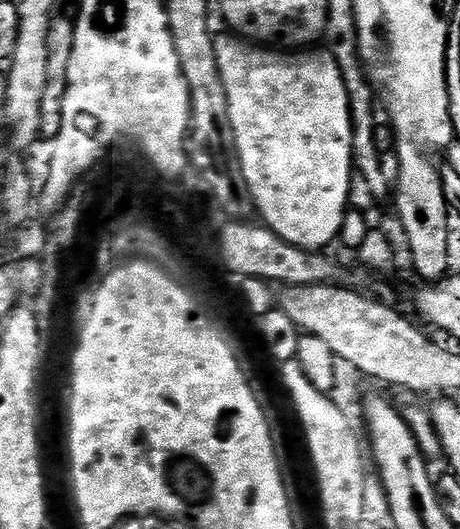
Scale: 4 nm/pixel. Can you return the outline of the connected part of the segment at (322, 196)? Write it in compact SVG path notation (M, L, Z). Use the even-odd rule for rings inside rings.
M228 35L228 36L232 36L232 37L220 37L220 36L217 36L217 37L216 37L216 38L215 38L215 42L216 42L216 63L217 63L217 65L218 65L218 71L219 71L219 72L220 72L220 78L221 78L221 79L222 79L222 87L223 87L223 88L224 88L224 90L225 90L225 91L226 91L226 103L227 103L227 104L228 104L228 128L229 128L229 130L230 130L230 140L231 140L231 142L232 142L232 144L233 144L233 146L234 146L234 152L235 152L235 155L236 155L236 159L237 159L237 162L238 162L238 168L239 168L239 170L240 170L240 176L241 176L241 178L242 178L242 185L243 185L243 188L244 188L244 189L245 189L245 190L246 190L246 193L247 193L247 196L248 196L248 197L249 197L249 198L250 198L250 201L251 201L251 197L250 197L250 196L252 196L252 201L253 201L253 203L254 203L254 204L256 204L256 209L257 209L257 211L258 211L258 212L260 212L260 217L261 217L261 218L260 218L260 217L259 217L259 220L260 220L260 221L261 221L261 222L263 222L263 224L264 224L264 225L265 225L265 226L267 226L267 228L269 228L269 229L271 229L271 230L272 230L272 232L274 232L274 233L277 233L277 235L278 235L278 236L279 236L279 237L281 237L281 238L282 238L282 240L284 240L284 241L285 241L285 242L286 242L286 243L290 243L290 244L291 244L291 245L297 245L297 246L298 246L298 248L299 248L299 249L306 249L306 250L309 250L309 251L320 251L320 250L323 250L323 248L322 248L322 247L323 247L323 245L328 245L328 244L330 244L330 243L331 243L331 241L332 241L332 240L333 240L333 241L334 241L334 242L335 242L335 241L336 241L336 240L337 240L337 238L339 238L339 235L340 235L340 228L341 228L341 227L342 227L342 223L343 223L343 222L344 222L344 214L345 214L345 212L346 212L346 210L347 210L347 209L348 209L348 208L349 208L349 205L348 205L348 192L350 192L350 191L351 191L351 189L352 189L352 177L353 177L353 178L354 178L354 162L353 162L353 159L352 159L352 112L350 112L350 111L349 111L349 110L348 110L348 92L347 92L347 91L345 91L345 89L344 89L344 80L343 80L343 79L342 79L342 75L341 75L341 74L340 74L340 72L339 72L339 71L338 71L338 63L337 63L337 62L336 62L336 61L335 61L335 60L334 60L334 59L333 59L333 57L332 57L332 55L331 55L331 53L329 53L329 52L327 52L327 51L321 51L321 53L308 53L308 52L312 52L312 51L292 51L292 52L289 52L289 53L292 53L292 54L290 54L290 55L289 55L289 57L279 57L279 55L278 55L278 54L276 54L276 53L271 53L271 51L270 51L270 50L268 50L268 49L271 49L271 48L268 48L268 47L257 47L257 46L256 46L256 45L255 45L255 44L252 44L252 43L249 43L249 42L248 42L248 41L247 41L247 40L244 40L244 39L241 39L241 38L240 38L240 37L239 37L239 36L236 36L236 35Z

